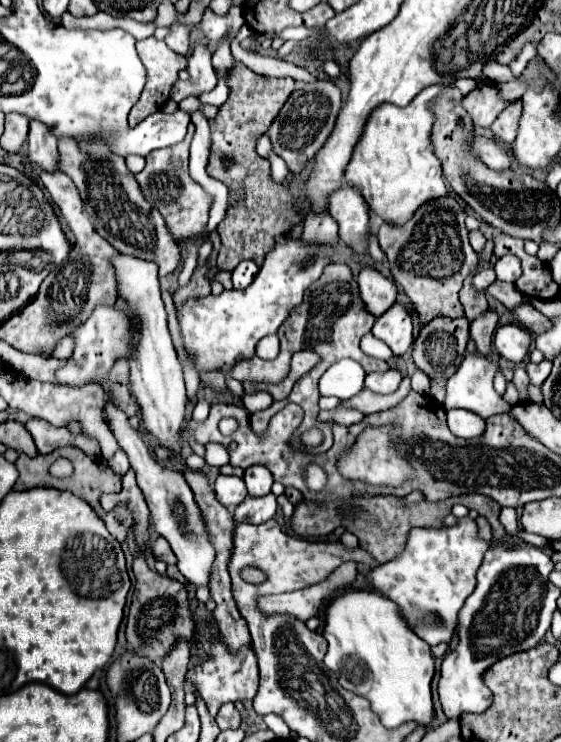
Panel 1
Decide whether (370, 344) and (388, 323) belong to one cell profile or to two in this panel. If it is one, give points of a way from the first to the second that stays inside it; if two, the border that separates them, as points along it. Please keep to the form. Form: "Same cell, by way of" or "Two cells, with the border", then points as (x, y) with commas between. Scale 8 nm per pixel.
Two cells, with the border (370, 333), (373, 334), (375, 338), (382, 340), (392, 350), (394, 358)

